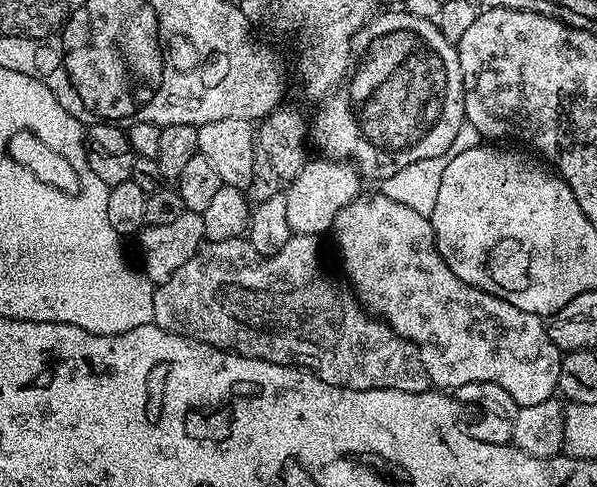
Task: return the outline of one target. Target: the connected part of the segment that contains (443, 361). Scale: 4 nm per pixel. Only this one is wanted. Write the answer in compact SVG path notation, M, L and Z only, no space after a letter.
M359 194L336 214L333 236L342 268L350 279L349 287L359 304L384 321L397 336L414 343L435 389L456 390L468 386L468 382L492 382L503 388L519 408L536 406L536 402L551 399L558 392L563 353L550 341L543 317L528 314L528 310L520 310L520 306L512 306L512 302L504 302L483 288L456 278L438 253L427 217L408 210L408 206L400 206L400 202L392 202L387 196Z

